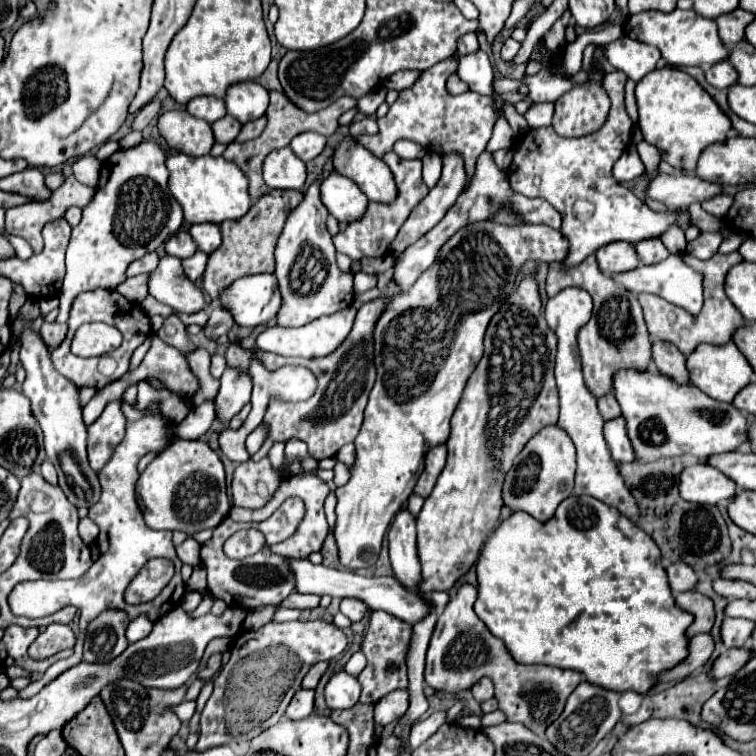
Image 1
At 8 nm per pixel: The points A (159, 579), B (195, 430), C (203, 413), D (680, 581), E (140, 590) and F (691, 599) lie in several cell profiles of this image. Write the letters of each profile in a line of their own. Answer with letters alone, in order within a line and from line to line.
A E
B C
D
F

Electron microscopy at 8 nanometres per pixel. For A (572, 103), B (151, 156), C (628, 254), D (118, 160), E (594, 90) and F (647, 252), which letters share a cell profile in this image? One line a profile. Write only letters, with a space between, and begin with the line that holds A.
A E
B D
C
F

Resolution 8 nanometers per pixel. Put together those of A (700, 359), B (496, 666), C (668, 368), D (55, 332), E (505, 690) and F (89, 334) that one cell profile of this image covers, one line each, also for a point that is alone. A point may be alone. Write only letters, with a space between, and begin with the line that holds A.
A
B E
C
D
F

